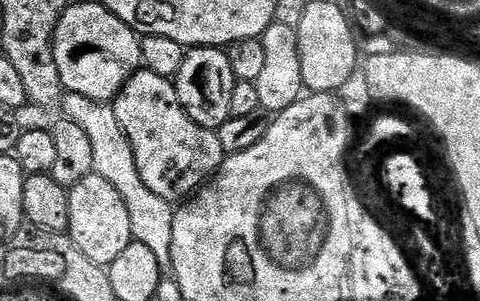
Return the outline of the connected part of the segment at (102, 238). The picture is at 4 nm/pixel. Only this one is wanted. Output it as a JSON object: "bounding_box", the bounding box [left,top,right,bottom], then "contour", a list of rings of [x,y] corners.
{"bounding_box":[68,174,134,269],"contour":[[[91,174],[88,178],[80,178],[76,186],[68,189],[68,233],[70,241],[88,258],[96,262],[96,266],[109,269],[117,256],[134,241],[132,222],[128,219],[128,206],[124,206],[124,198],[120,198],[120,190],[108,182],[108,178],[100,178]]]}

